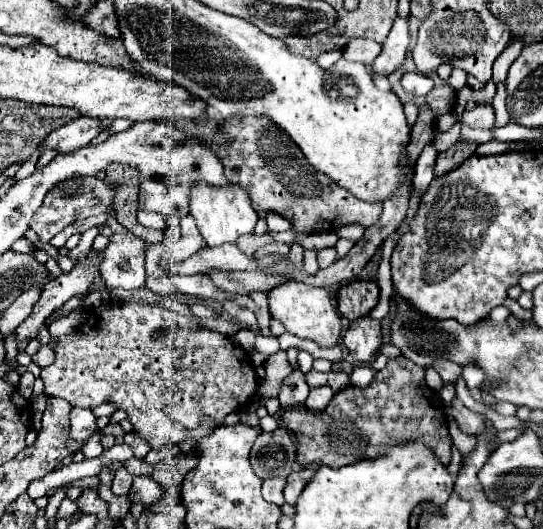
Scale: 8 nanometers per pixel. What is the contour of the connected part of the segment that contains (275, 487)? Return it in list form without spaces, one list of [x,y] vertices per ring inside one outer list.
[[[273,477],[273,479],[265,479],[263,481],[263,497],[269,501],[269,503],[275,503],[275,505],[283,505],[283,489],[285,489],[285,479],[281,477]]]

